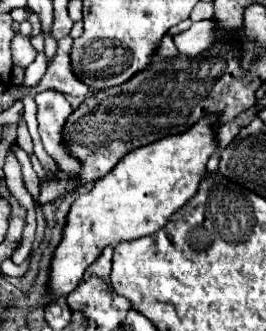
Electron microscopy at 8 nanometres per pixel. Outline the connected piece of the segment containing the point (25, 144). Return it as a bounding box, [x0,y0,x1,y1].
[17,116,34,155]

